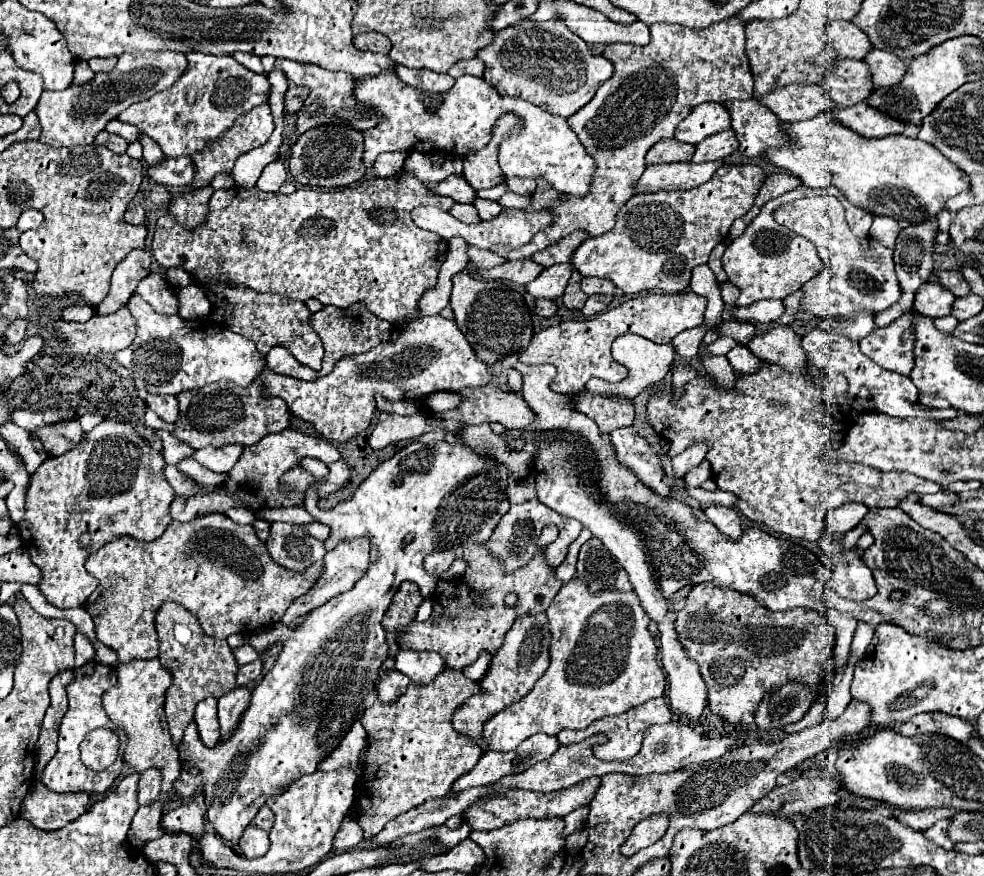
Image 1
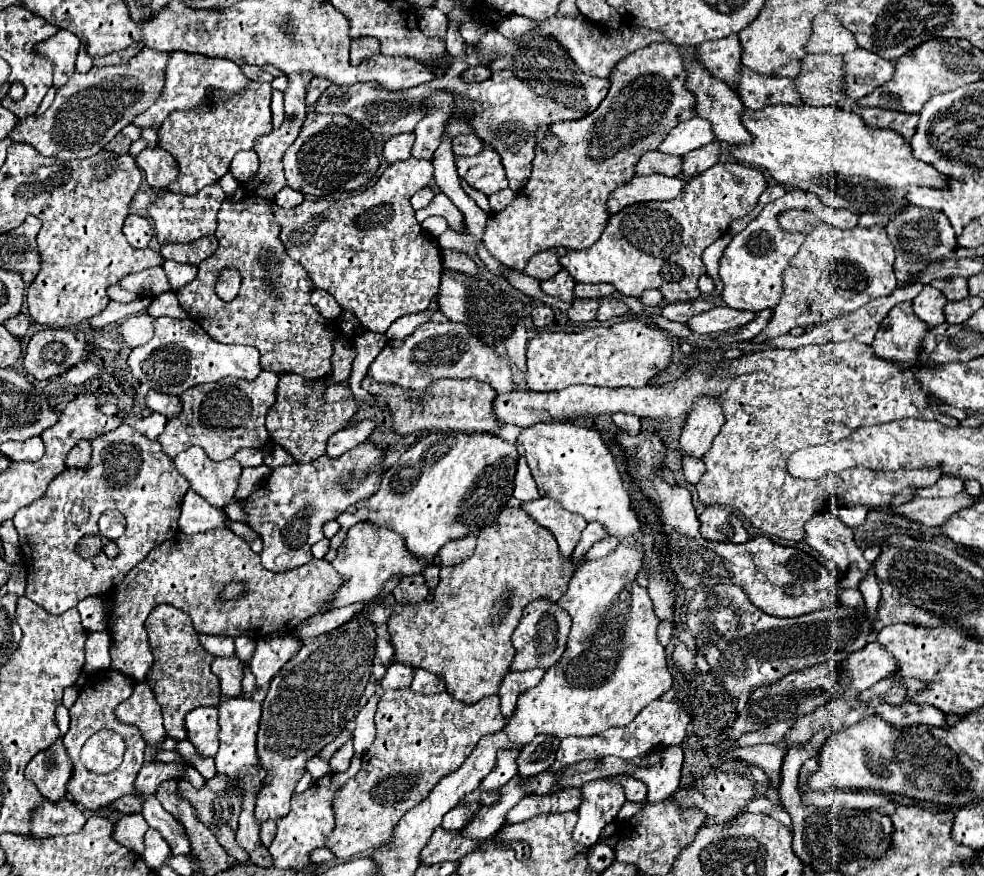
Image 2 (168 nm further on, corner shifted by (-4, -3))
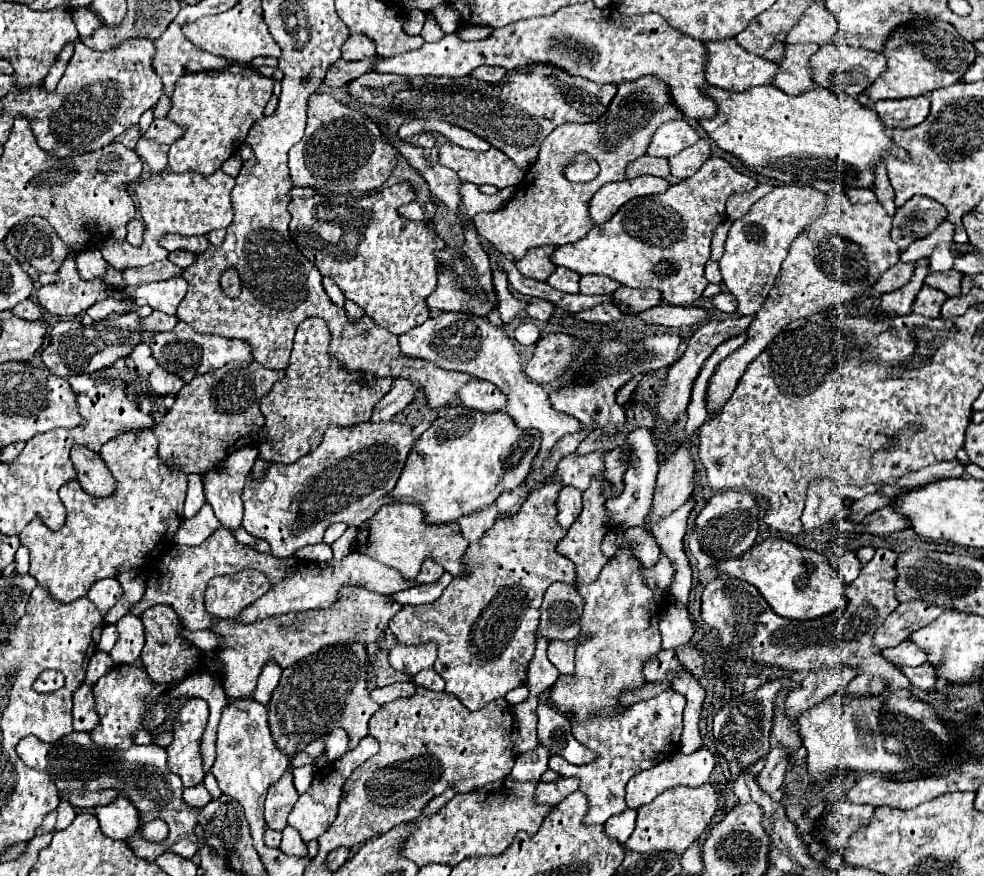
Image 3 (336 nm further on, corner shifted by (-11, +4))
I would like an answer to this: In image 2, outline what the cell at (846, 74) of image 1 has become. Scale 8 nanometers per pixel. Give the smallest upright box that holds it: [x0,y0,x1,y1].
[796,55,844,107]

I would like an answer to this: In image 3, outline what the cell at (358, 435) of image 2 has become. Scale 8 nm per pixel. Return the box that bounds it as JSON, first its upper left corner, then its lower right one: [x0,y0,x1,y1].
[371,378,419,422]

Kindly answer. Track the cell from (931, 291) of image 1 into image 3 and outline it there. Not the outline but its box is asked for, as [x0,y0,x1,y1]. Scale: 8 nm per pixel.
[913,286,947,318]

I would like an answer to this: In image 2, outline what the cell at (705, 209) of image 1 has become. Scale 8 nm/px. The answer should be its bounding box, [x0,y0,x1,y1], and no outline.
[560,163,768,303]

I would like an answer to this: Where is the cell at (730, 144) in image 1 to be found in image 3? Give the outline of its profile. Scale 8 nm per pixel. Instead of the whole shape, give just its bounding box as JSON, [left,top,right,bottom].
[669,140,711,180]

